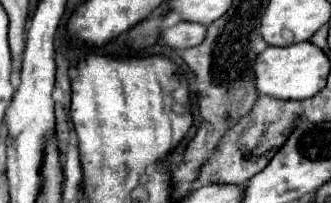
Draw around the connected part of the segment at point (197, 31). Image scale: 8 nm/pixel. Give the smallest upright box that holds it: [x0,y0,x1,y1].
[162,22,208,48]

